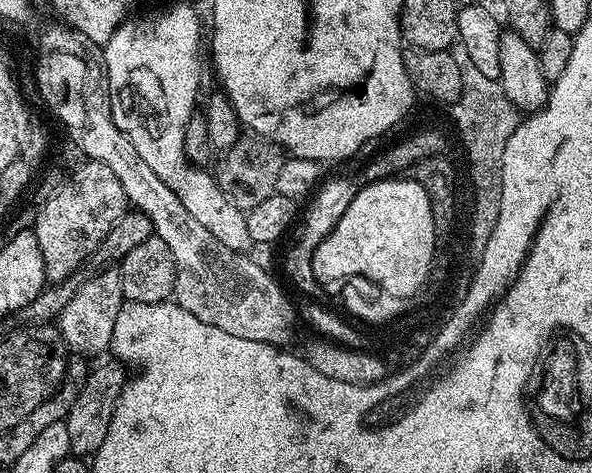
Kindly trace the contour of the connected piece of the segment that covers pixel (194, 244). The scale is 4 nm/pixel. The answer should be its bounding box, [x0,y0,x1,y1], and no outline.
[121,172,298,347]

